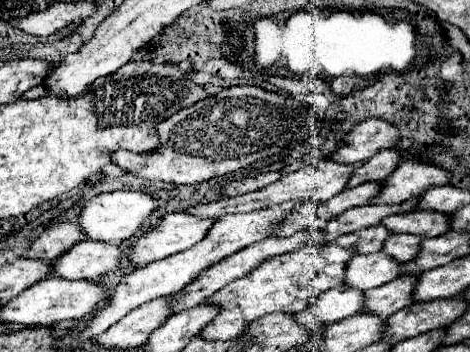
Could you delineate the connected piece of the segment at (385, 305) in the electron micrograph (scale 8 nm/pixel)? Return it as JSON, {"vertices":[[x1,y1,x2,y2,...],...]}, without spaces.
{"vertices":[[399,275,377,289,365,291,365,307,381,317,393,315,397,309,413,303,413,299,409,299,409,291,413,291,413,283,417,283,417,279,419,275]]}

